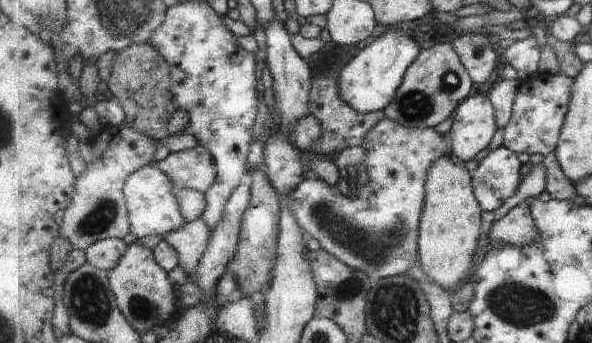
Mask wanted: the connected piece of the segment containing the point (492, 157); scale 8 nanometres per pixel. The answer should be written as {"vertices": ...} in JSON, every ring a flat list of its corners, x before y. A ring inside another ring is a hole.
{"vertices":[[500,146,490,151,473,172,473,189,483,210,498,210,519,189,522,162,516,151]]}

